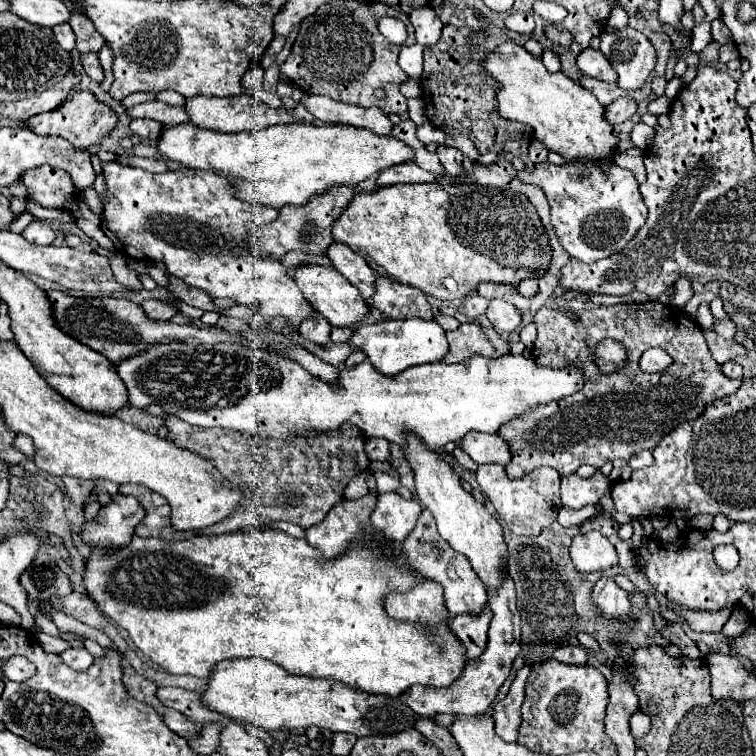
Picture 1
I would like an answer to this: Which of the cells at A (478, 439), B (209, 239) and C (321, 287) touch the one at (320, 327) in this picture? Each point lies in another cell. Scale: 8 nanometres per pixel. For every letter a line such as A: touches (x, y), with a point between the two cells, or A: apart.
A: apart
B: touches (304, 318)
C: touches (324, 317)

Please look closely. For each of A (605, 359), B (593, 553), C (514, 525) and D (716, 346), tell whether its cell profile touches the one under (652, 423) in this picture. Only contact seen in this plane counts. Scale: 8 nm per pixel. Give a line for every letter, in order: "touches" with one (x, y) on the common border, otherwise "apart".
A: touches (596, 352)
B: apart
C: touches (532, 472)
D: touches (708, 348)

